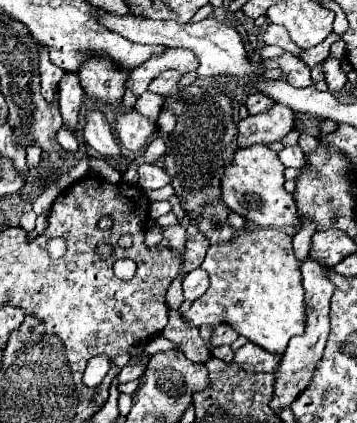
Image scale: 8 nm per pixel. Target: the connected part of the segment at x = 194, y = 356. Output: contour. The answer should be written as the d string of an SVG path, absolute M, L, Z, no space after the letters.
M170 310L168 326L162 332L164 338L172 340L192 362L206 362L208 348L200 336L198 326L188 326L178 310Z

